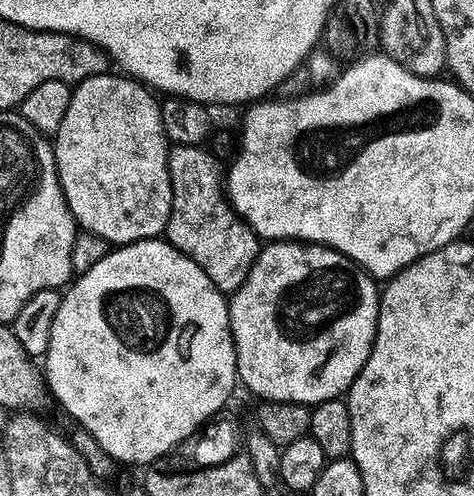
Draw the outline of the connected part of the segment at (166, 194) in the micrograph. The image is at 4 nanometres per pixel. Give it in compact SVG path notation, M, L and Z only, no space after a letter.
M105 72L98 76L90 76L86 80L75 83L70 96L70 108L66 108L66 116L63 118L60 127L56 129L52 151L56 157L56 171L58 172L60 187L66 196L66 204L70 208L77 227L86 232L94 232L94 236L102 236L102 240L106 240L113 247L118 247L129 246L132 242L146 240L147 238L159 238L167 231L168 217L172 211L172 185L170 184L170 172L168 171L170 143L166 132L162 128L160 102L157 95L149 87L137 82L135 78L112 73Z

